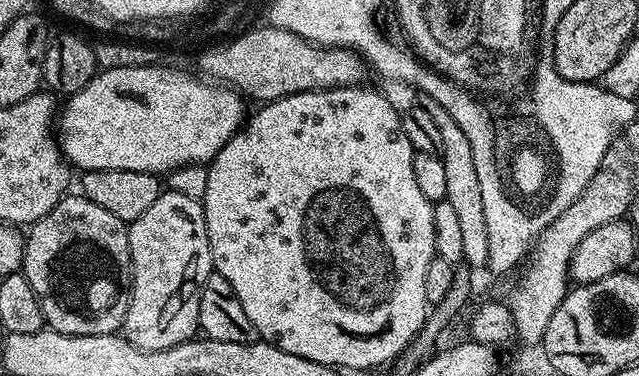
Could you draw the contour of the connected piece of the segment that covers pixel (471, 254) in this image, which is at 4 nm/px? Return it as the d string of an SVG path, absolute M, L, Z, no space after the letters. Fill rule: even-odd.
M427 98L423 104L434 123L438 126L438 133L442 138L442 151L440 152L445 166L446 193L445 202L453 206L458 221L461 222L461 234L464 259L469 268L483 270L489 259L489 233L486 232L485 213L483 212L482 189L479 188L478 173L474 166L474 157L470 148L470 141L454 122L454 117L446 112L442 105Z

